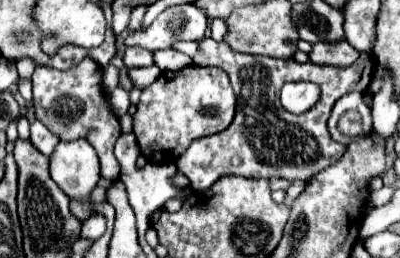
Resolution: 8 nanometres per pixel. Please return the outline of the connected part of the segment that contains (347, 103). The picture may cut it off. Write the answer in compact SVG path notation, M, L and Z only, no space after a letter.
M350 91L350 93L346 93L344 97L340 97L340 99L334 103L332 115L330 115L330 121L328 121L328 127L330 127L332 137L334 137L336 141L340 141L340 143L350 143L350 141L354 141L354 137L342 135L342 133L338 131L338 127L336 127L338 119L340 119L346 111L358 111L358 113L360 113L360 117L362 117L362 131L364 131L364 133L370 131L370 127L372 127L372 115L370 115L368 105L366 105L364 99L362 99L362 93Z

